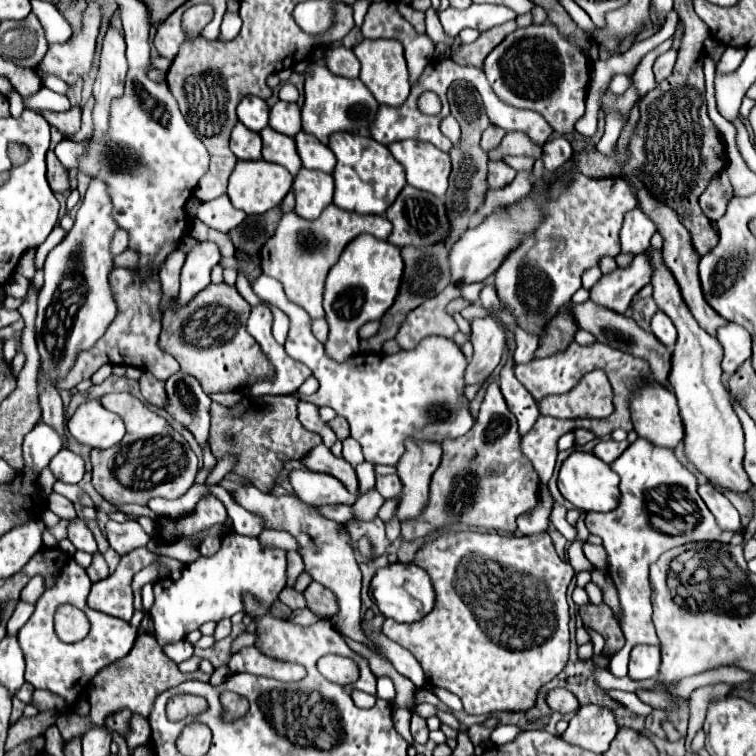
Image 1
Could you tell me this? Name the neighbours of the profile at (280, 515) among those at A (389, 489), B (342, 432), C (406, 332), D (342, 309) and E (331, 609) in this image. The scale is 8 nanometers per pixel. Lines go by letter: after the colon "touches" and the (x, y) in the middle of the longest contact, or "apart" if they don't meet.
A: apart
B: apart
C: apart
D: apart
E: touches (332, 593)

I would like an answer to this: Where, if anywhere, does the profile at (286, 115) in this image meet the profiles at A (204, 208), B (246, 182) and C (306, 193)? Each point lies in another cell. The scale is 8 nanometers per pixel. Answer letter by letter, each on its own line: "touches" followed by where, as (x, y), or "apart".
A: apart
B: apart
C: apart

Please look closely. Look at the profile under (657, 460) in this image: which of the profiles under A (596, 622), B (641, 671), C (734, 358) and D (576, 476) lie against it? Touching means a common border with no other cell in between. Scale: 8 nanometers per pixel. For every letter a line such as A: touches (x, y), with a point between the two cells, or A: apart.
A: touches (619, 624)
B: touches (633, 647)
C: apart
D: touches (619, 493)

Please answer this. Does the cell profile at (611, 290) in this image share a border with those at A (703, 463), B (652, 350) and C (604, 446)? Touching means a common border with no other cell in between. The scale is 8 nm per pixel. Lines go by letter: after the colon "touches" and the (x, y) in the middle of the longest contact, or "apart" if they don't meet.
A: touches (650, 265)
B: touches (607, 308)
C: apart

